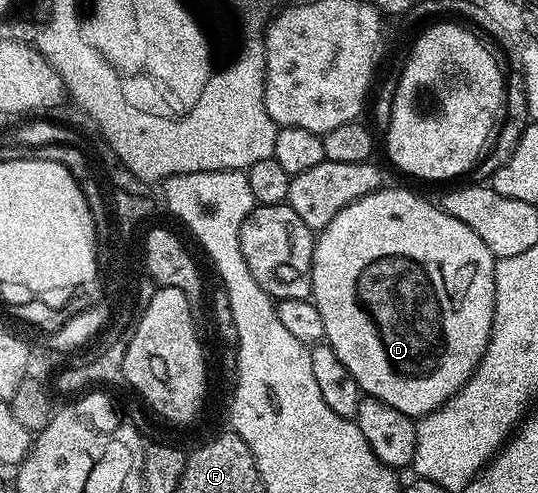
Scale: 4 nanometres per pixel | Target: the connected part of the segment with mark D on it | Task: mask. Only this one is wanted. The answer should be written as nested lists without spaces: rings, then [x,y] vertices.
[[[383,186],[372,194],[344,206],[326,228],[317,233],[314,242],[310,266],[310,295],[316,310],[320,310],[320,318],[324,322],[326,331],[324,340],[344,362],[348,374],[357,382],[365,395],[376,398],[388,406],[396,406],[400,414],[411,418],[421,418],[430,412],[435,412],[444,402],[448,402],[468,382],[468,378],[478,368],[484,350],[490,341],[492,318],[494,317],[494,266],[496,258],[480,242],[480,238],[460,222],[460,218],[452,218],[437,203],[425,200],[406,188],[389,188]]]

